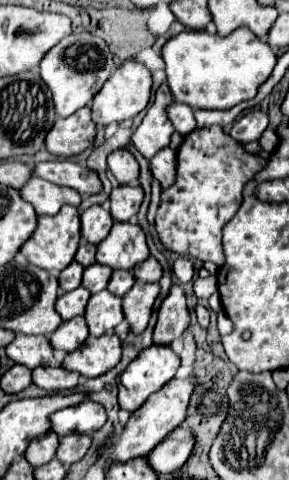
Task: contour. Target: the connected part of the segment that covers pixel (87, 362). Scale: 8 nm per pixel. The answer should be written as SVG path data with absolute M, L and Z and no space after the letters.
M107 333L103 337L87 337L87 341L79 349L75 349L73 353L67 353L63 361L63 369L75 371L81 377L99 377L109 369L113 369L119 363L119 357L121 357L121 341L115 333Z

